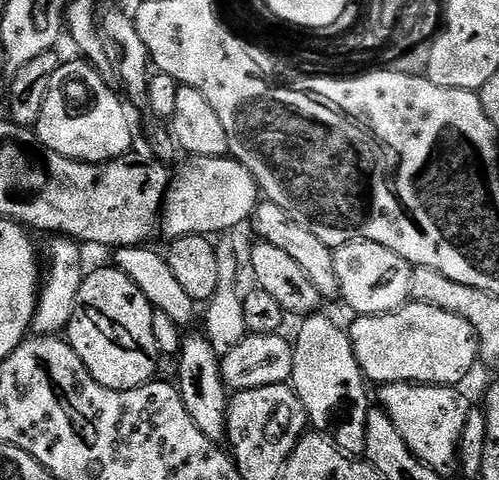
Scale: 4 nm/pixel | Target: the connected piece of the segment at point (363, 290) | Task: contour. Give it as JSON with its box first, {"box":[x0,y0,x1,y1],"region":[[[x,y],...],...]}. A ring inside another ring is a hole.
{"box":[335,240,411,315],"region":[[[365,240],[347,242],[335,250],[335,267],[342,301],[347,301],[356,315],[393,312],[406,306],[411,298],[411,263],[381,244]]]}

